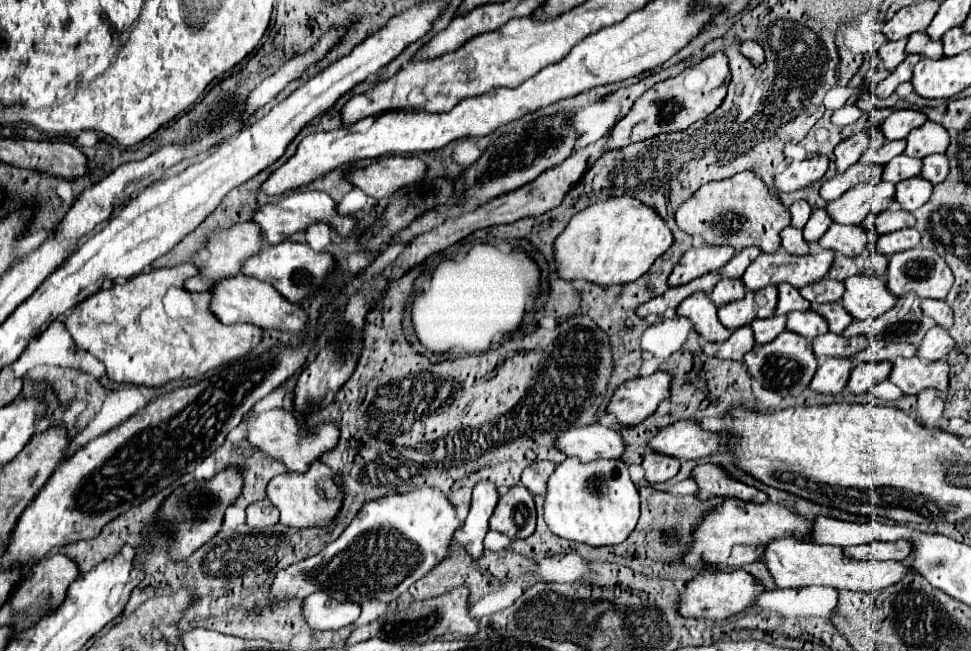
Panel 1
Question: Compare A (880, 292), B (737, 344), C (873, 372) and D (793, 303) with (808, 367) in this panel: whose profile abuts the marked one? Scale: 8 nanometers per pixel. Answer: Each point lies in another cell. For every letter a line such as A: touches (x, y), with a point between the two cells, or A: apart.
A: apart
B: touches (748, 351)
C: apart
D: apart

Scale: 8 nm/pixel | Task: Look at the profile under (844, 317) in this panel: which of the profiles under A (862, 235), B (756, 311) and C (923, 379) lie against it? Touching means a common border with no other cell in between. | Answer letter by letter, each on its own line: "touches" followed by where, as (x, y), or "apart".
A: apart
B: apart
C: apart

